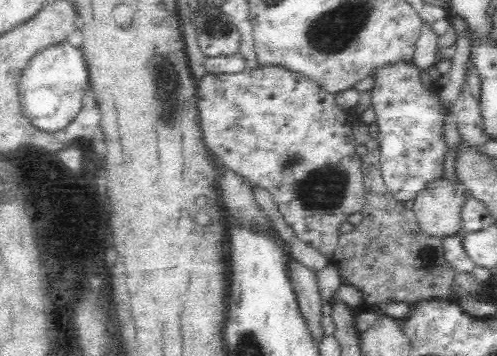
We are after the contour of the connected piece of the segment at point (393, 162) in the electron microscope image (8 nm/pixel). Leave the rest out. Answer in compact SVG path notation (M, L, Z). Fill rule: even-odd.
M413 57L390 64L376 65L367 72L372 82L367 96L370 99L370 110L374 112L376 121L381 175L386 186L393 193L393 198L402 203L415 199L428 184L444 180L444 164L449 150L444 132L446 132L448 116L453 116L456 112L452 101L442 99L437 81L426 83L422 79L422 72Z

